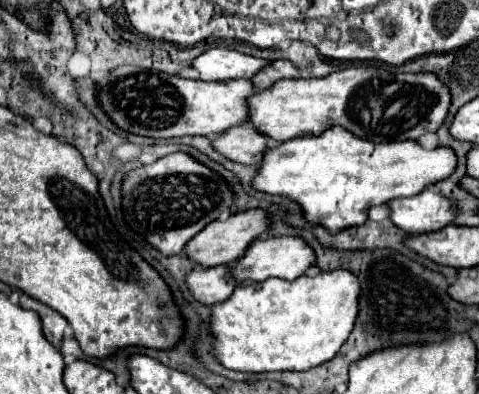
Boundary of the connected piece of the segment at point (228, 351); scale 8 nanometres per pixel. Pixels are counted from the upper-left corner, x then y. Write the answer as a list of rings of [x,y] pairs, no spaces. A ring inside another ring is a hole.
[[[330,270],[330,272],[320,272],[318,276],[300,276],[292,282],[288,280],[280,280],[280,278],[268,278],[264,282],[250,282],[250,284],[240,284],[236,286],[234,294],[226,300],[220,302],[216,306],[212,306],[212,332],[216,336],[214,342],[214,352],[216,358],[230,370],[240,370],[240,372],[274,372],[274,370],[310,370],[314,366],[320,366],[324,362],[328,362],[342,346],[342,342],[348,338],[348,334],[352,332],[352,326],[356,322],[356,314],[358,314],[358,298],[360,298],[360,282],[356,282],[356,274],[352,274],[350,270]]]

